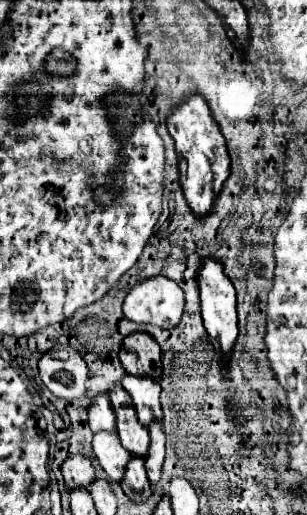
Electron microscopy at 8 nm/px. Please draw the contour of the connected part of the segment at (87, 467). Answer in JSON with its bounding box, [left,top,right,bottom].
[62,454,94,490]

